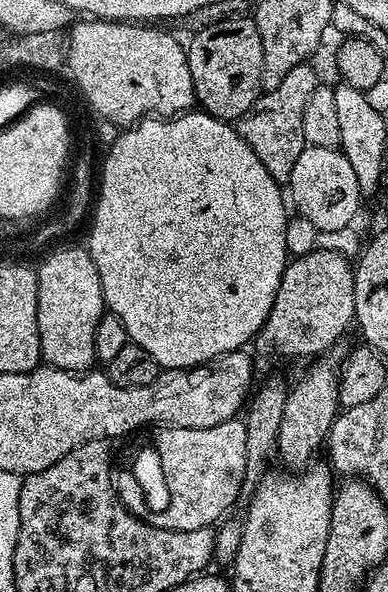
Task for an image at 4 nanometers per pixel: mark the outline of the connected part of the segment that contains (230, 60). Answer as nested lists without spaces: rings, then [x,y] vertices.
[[[253,18],[222,19],[194,35],[186,53],[197,106],[212,117],[236,121],[257,101],[262,90],[264,53]]]

